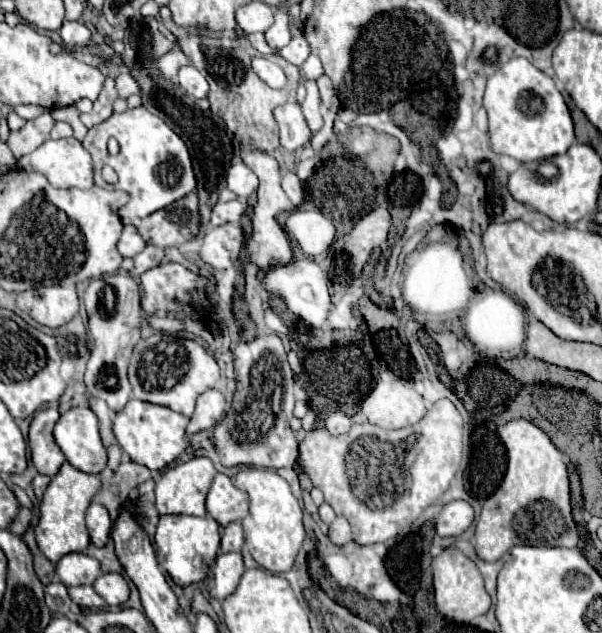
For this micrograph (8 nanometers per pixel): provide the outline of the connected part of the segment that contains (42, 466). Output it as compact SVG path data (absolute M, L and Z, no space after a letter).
M46 408L46 410L36 412L34 420L30 422L28 446L30 446L32 462L34 462L34 468L46 476L58 474L60 466L66 462L62 450L56 446L54 436L52 436L52 428L58 418L60 418L58 410Z

